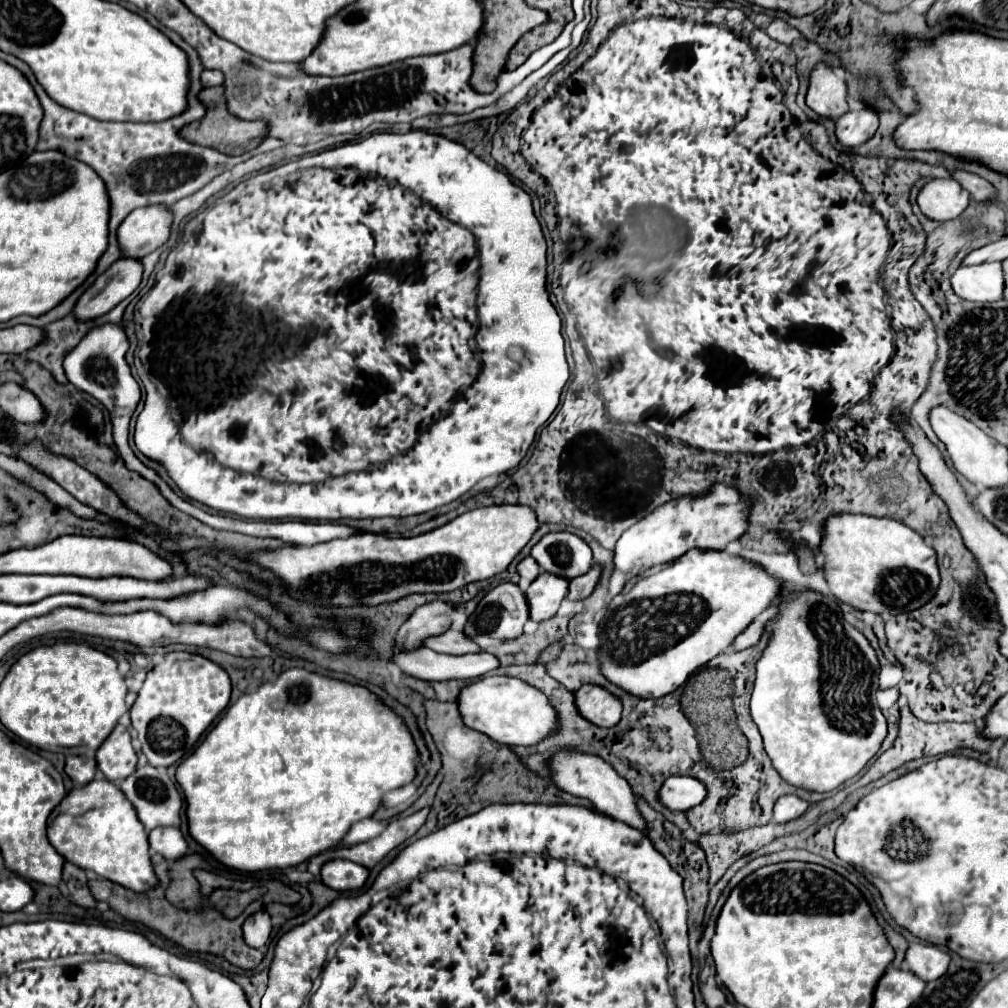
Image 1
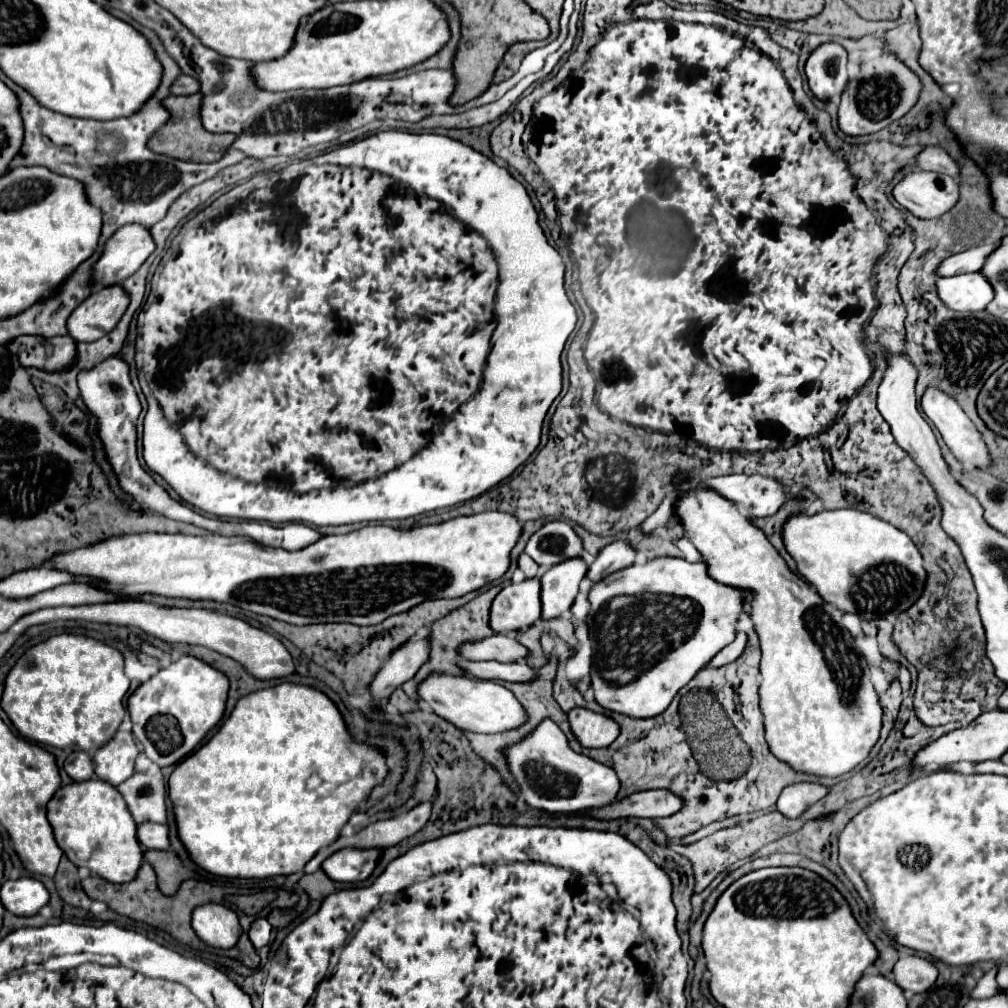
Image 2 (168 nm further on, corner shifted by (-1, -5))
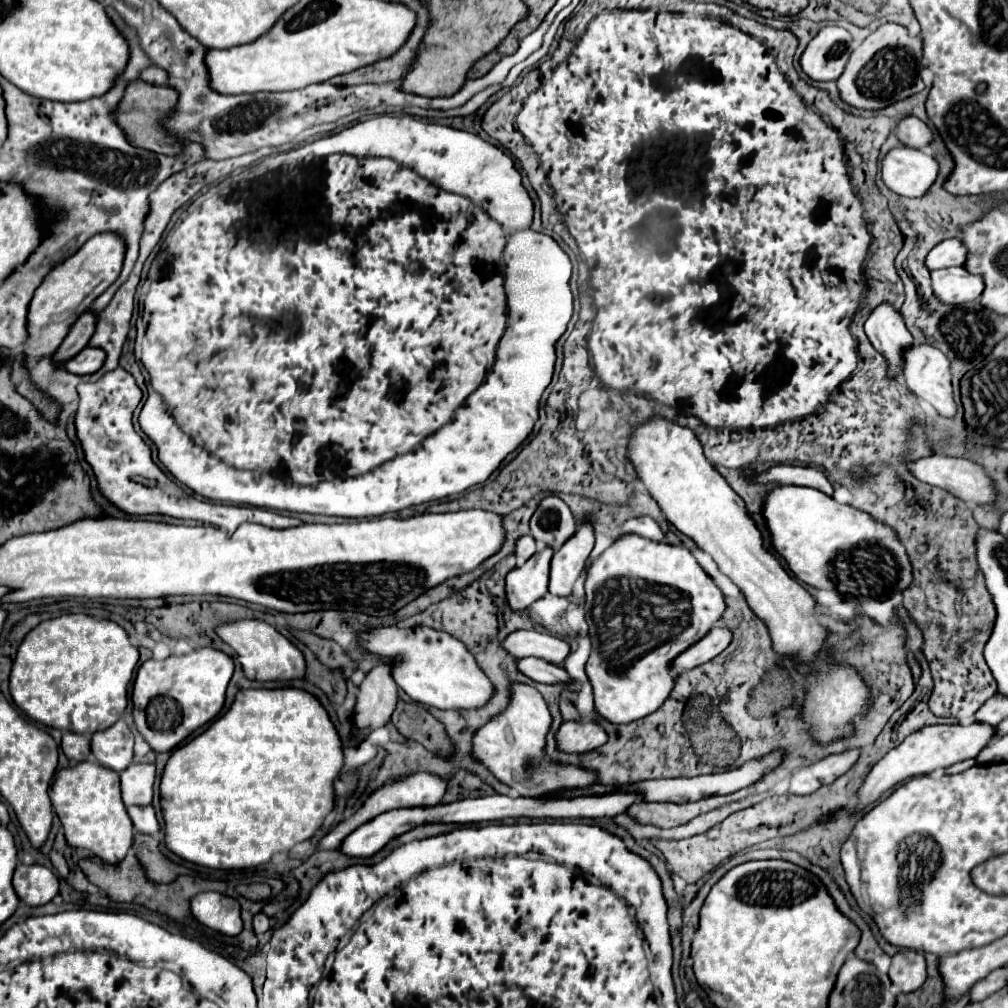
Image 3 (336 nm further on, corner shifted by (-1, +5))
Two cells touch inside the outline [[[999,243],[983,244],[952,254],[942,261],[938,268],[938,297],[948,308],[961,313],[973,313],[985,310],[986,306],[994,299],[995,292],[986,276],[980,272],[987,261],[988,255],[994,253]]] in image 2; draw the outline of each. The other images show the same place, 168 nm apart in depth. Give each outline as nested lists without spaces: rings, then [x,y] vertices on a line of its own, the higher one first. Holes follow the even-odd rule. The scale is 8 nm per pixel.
[[[999,243],[983,244],[948,256],[938,268],[938,277],[980,272],[987,261],[988,255],[994,253],[998,245]]]
[[[982,272],[939,277],[938,297],[948,308],[961,313],[985,310],[995,292]]]

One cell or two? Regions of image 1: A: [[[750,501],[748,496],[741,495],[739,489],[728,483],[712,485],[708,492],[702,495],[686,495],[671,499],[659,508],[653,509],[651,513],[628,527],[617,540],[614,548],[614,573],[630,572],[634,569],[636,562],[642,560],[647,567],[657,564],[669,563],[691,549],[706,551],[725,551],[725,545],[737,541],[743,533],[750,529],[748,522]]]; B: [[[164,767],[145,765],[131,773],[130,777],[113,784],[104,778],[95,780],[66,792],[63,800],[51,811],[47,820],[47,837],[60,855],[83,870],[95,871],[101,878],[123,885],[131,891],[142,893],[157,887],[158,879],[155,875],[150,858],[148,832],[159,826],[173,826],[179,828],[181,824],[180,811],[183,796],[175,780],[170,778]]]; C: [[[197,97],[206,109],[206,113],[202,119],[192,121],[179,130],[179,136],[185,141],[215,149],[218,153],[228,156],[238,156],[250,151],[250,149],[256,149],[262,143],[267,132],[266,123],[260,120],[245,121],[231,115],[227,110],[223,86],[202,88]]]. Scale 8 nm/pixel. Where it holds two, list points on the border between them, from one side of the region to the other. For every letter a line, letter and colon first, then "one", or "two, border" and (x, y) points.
A: one
B: two, border (117, 783), (123, 795), (132, 805), (136, 817), (147, 832)
C: one

